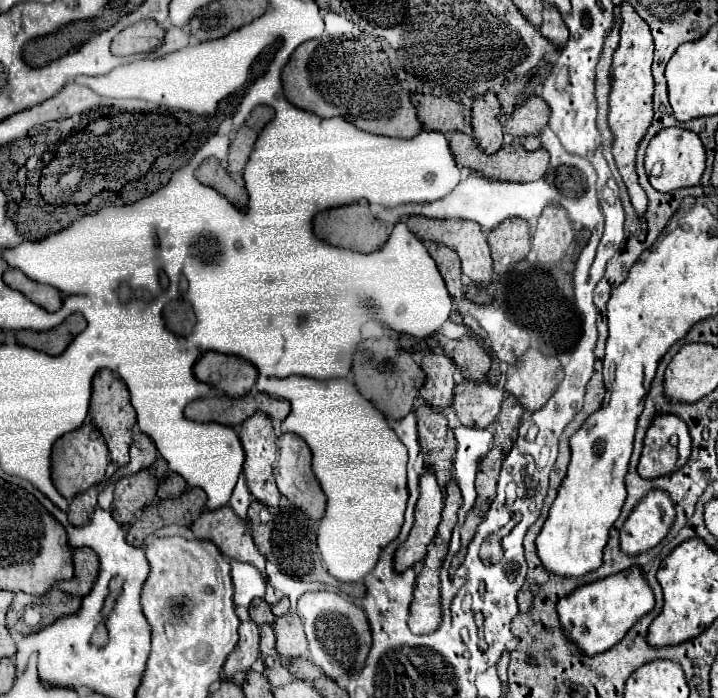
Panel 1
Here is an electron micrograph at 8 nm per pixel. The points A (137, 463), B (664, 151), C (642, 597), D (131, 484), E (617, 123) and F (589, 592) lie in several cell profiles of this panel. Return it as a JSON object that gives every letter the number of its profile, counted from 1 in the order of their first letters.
{"A":1,"B":2,"C":3,"D":4,"E":5,"F":3}

